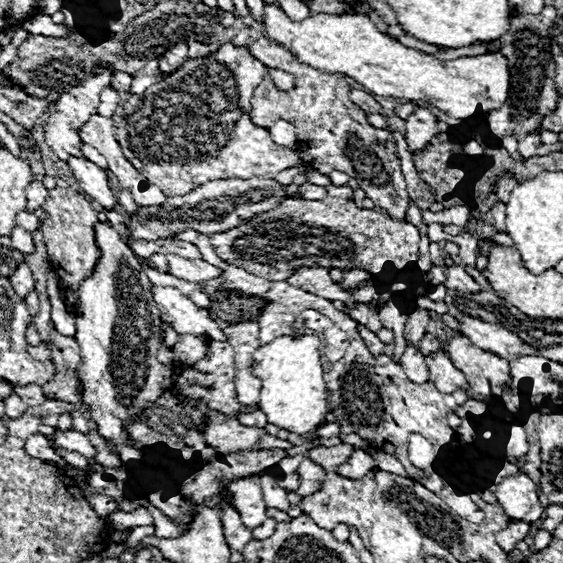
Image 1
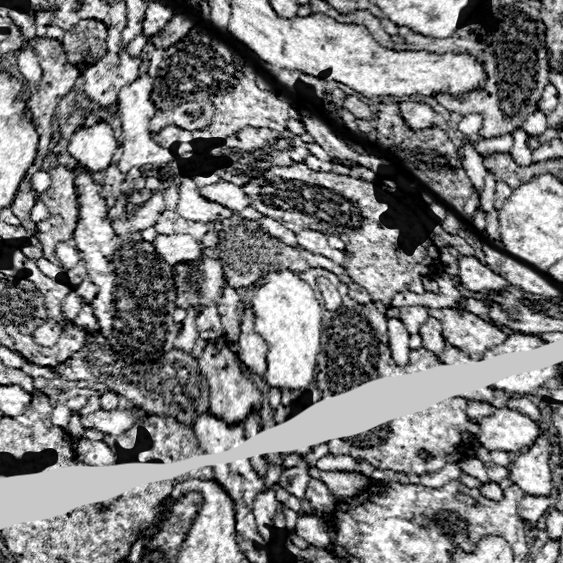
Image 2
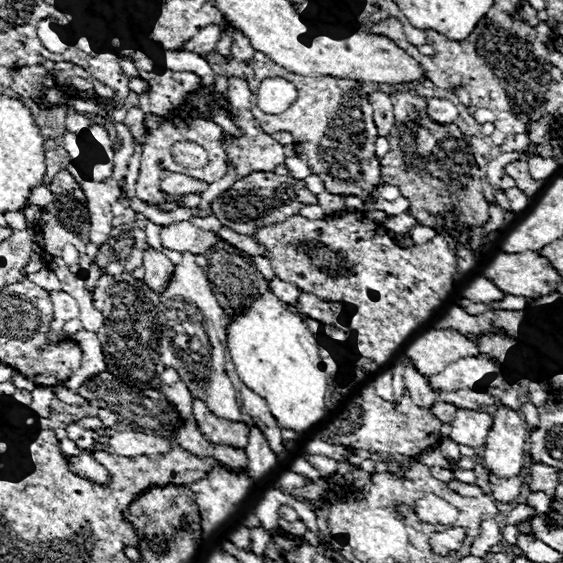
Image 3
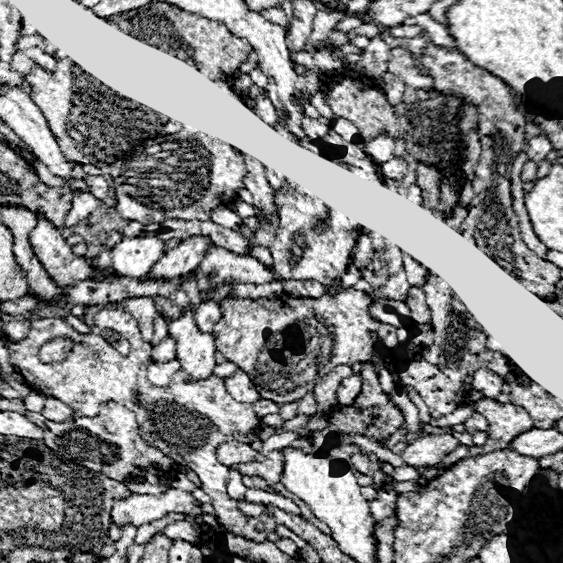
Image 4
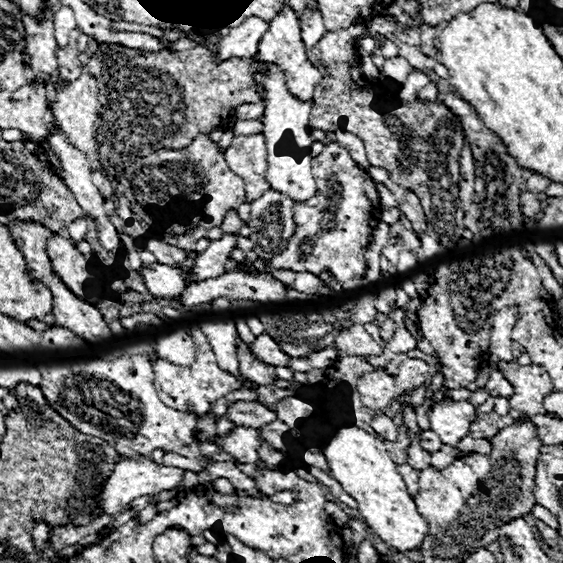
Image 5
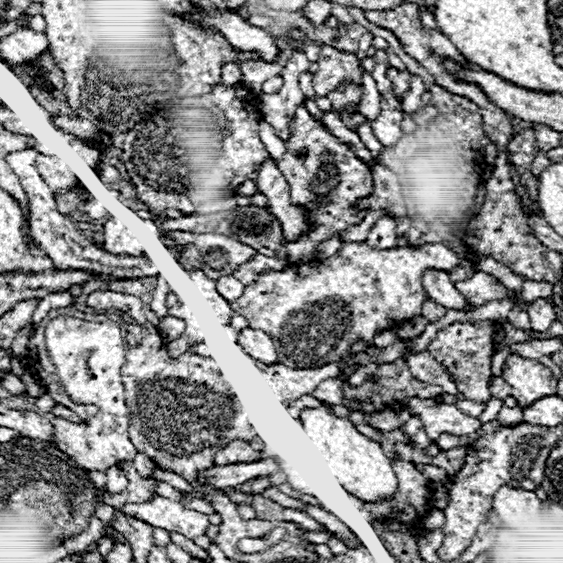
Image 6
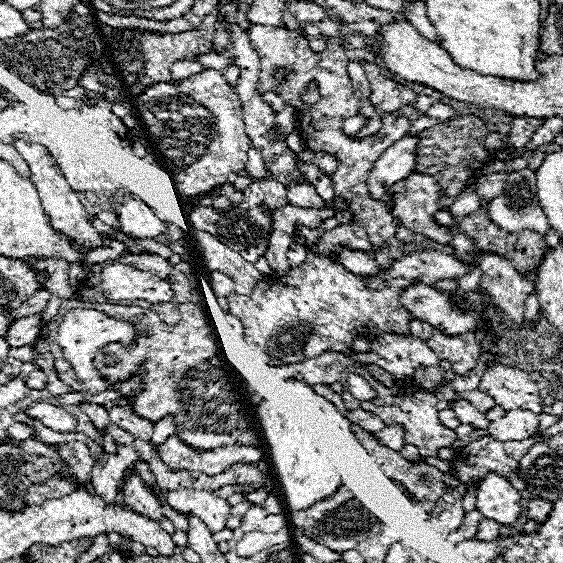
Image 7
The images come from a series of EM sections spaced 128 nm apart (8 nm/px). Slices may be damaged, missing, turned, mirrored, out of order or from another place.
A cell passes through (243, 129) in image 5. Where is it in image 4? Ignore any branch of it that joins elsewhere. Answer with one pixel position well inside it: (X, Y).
(265, 110)

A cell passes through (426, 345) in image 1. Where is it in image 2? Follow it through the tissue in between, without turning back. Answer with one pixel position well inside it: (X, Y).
(432, 334)

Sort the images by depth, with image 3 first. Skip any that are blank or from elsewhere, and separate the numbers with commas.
3, 2, 1, 7, 6, 4, 5

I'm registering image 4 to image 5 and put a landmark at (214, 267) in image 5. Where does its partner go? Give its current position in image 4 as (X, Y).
(213, 247)

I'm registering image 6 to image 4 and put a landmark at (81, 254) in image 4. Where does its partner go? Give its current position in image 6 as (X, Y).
(84, 241)

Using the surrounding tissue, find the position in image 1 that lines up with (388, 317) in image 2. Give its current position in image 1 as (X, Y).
(390, 350)

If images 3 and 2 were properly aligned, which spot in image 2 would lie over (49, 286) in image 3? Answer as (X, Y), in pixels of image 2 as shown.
(40, 274)

